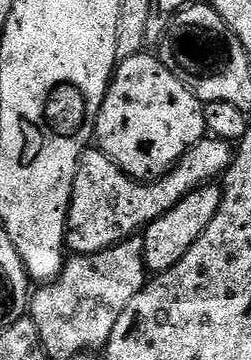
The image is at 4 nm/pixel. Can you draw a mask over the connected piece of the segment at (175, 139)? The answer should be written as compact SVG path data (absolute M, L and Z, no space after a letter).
M144 52L134 54L131 58L124 58L115 67L111 82L107 86L107 95L95 117L93 138L98 149L108 158L112 158L117 165L136 180L154 180L162 178L175 161L182 156L197 140L207 134L207 125L203 115L203 103L192 90L187 87L165 64L159 62L154 53Z

